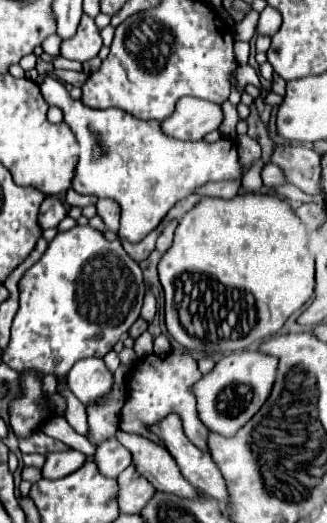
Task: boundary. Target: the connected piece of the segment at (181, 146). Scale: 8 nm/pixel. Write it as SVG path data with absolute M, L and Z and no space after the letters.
M50 75L40 83L40 93L48 105L64 111L64 121L78 139L78 175L72 189L82 195L114 199L122 211L120 235L126 239L146 237L180 199L192 195L198 187L240 175L238 151L232 139L222 137L216 143L206 143L166 137L156 121L138 121L122 109L98 111L86 107L70 97L62 81Z

